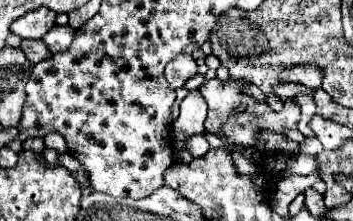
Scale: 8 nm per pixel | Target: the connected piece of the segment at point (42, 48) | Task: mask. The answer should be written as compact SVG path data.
M22 40L22 44L20 44L20 50L24 50L24 54L26 54L26 58L30 60L30 62L40 62L40 60L44 60L44 58L48 58L52 52L46 48L46 44L42 44L40 40L34 40L34 42L30 42L30 40Z

